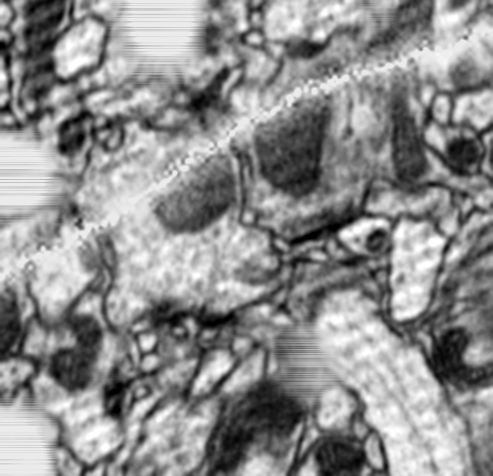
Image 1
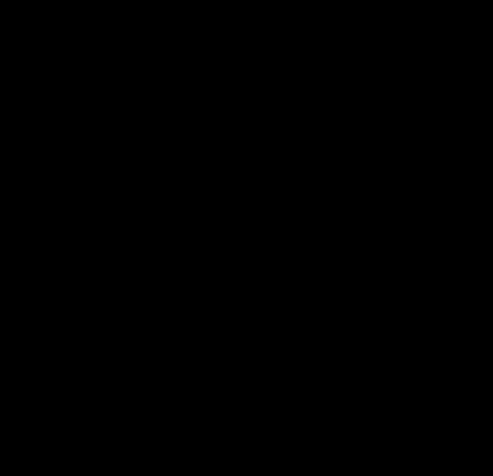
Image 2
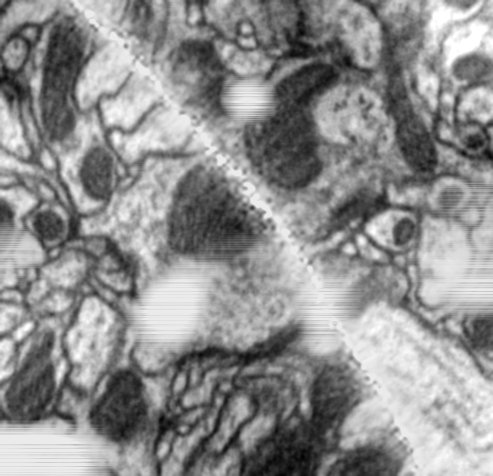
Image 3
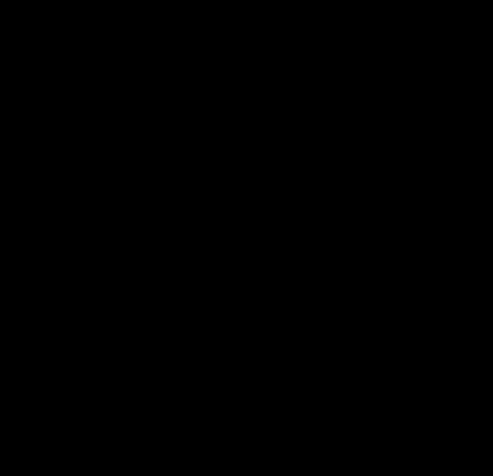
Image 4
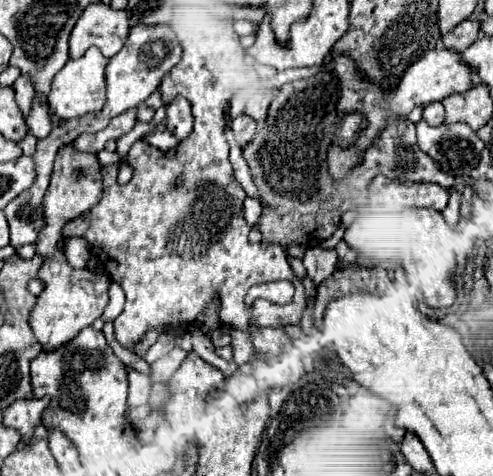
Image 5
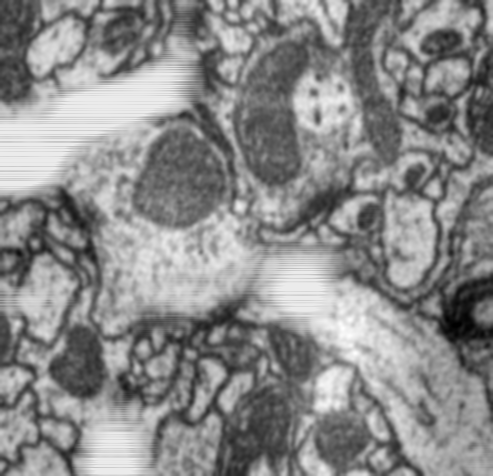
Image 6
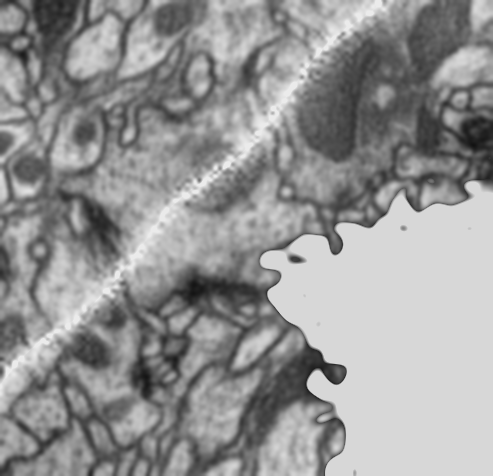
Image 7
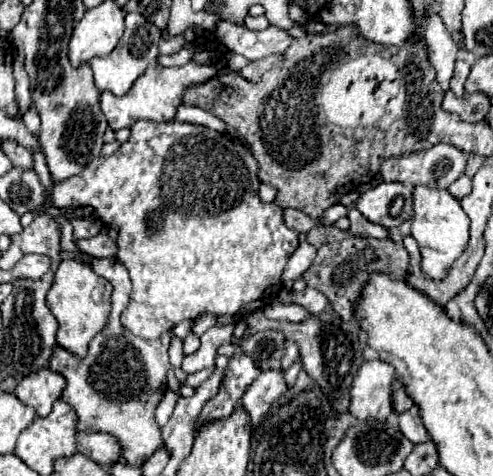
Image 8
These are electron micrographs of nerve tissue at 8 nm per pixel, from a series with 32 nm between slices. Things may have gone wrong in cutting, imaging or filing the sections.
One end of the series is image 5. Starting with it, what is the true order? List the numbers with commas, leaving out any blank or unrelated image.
5, 7, 1, 6, 3, 8

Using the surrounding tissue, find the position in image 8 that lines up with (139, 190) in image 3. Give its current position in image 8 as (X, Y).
(126, 155)

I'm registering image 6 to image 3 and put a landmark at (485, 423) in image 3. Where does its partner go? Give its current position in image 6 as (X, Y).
(467, 422)

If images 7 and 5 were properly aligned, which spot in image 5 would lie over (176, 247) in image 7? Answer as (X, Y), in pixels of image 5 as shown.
(163, 294)

